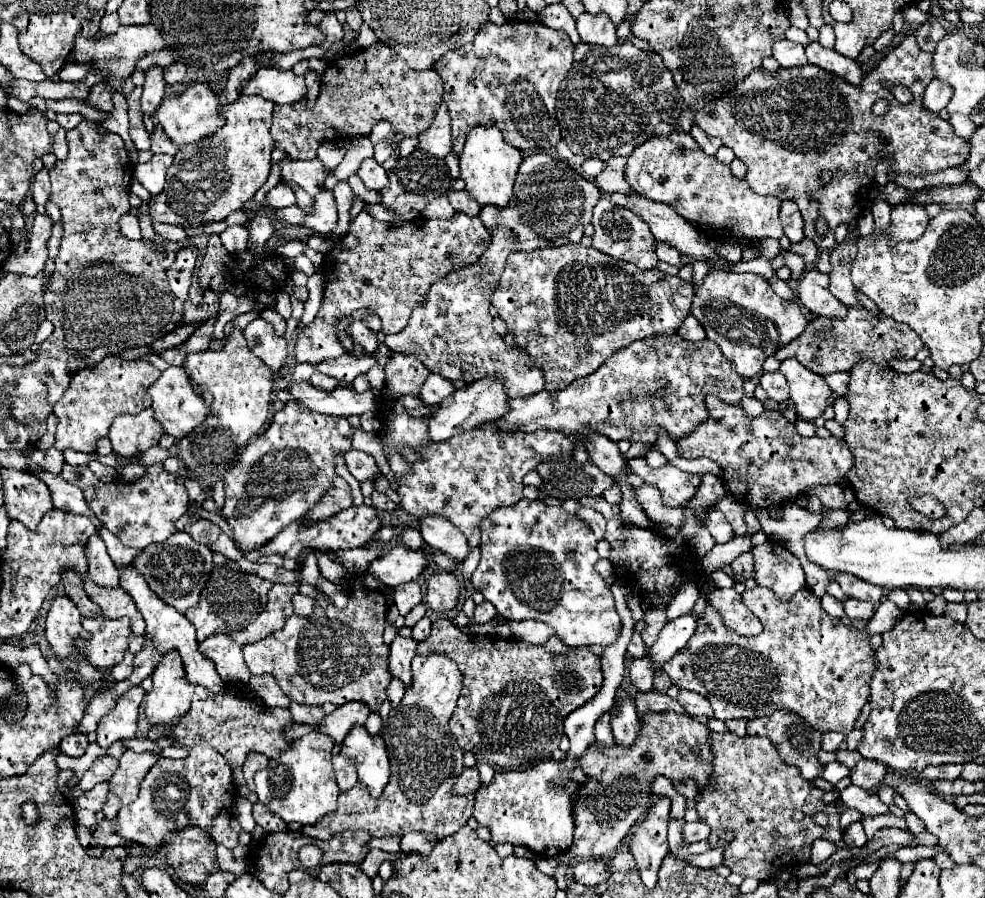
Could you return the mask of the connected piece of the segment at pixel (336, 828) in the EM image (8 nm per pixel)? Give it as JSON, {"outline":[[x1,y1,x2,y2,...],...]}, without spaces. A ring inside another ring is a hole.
{"outline":[[444,655,414,657,412,685,406,689,406,695,400,701,400,705,392,707,382,727,382,739,386,741,390,769,392,769,392,777,384,787,384,793,378,799,370,799,368,789,356,783,348,793,340,793,338,809,334,813,322,817,314,825,302,827,302,833,314,839,328,839,330,835,350,831,350,829,364,829,372,833,372,837,388,837,388,835,404,837,410,831,422,831,422,833,434,833,438,839,444,839,456,833,460,827,464,827,466,821,472,817,472,795,458,797,452,793,452,787,456,785,458,777,464,771,464,765,462,765,464,751,460,749,460,745,456,745,456,739,448,733,448,721,452,711,456,709,456,699,460,695,460,689,462,689,462,673,458,671,452,659]]}

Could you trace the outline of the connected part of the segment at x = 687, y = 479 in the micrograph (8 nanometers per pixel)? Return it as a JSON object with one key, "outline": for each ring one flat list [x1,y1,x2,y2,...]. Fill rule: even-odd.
{"outline":[[644,457,628,459,632,473,642,477,646,485,658,487,666,505,686,505,700,485,700,477,692,473,684,473,674,465,664,465,660,469,652,469]]}

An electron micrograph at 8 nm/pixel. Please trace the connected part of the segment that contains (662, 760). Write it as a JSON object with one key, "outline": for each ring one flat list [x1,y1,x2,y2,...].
{"outline":[[674,711,646,713,640,723,636,745,600,745,600,741,594,741,586,753,576,759,576,769,582,769,588,779,580,783,576,805,572,805,572,809,576,809,576,829,568,849,570,857,610,857,648,811,648,805,656,801,650,785,658,775,672,781,692,779,700,791,708,787,712,777,712,751,710,729,704,723]]}

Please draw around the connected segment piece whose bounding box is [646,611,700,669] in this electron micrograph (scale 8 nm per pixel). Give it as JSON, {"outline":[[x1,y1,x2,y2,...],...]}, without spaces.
{"outline":[[690,611,686,613,686,617,678,617,676,621,668,621,664,625,658,641,646,649,646,655,652,657,656,669,660,669,676,651,680,651,688,643,698,625,698,619,700,617]]}

